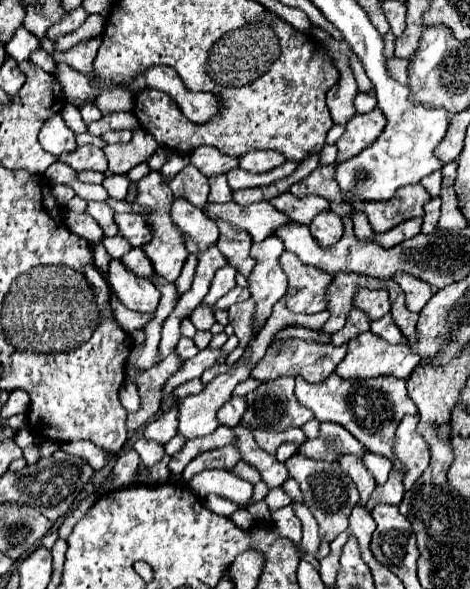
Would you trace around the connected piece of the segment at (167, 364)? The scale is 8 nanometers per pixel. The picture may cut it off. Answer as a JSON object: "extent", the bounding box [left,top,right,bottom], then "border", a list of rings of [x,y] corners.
{"extent":[127,353,183,431],"border":[[[171,353],[167,359],[163,359],[155,367],[141,371],[137,375],[135,385],[139,389],[141,407],[137,413],[127,417],[127,429],[129,431],[137,431],[143,423],[147,423],[159,411],[159,403],[163,399],[163,393],[161,393],[163,381],[167,381],[181,367],[181,363],[183,361],[177,357],[177,353]]]}

